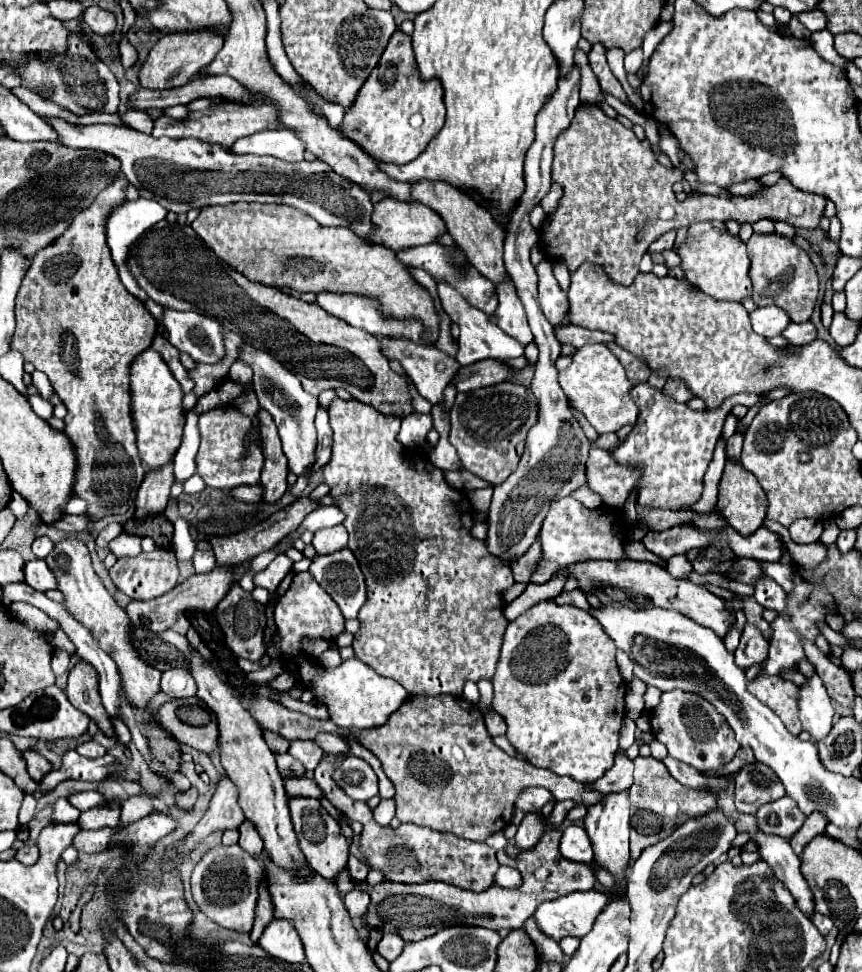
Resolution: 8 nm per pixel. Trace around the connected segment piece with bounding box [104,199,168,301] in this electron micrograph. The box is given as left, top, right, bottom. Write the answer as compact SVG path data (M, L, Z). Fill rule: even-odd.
M136 199L136 201L124 201L120 205L116 205L106 221L104 221L104 231L106 231L106 241L108 241L108 247L112 251L112 257L114 257L114 263L118 267L118 273L120 273L120 281L124 283L124 287L136 295L140 301L146 301L146 295L136 287L136 281L132 281L132 275L128 275L128 271L124 271L124 255L128 255L128 247L146 231L150 229L152 225L156 225L158 221L166 219L168 211L154 199Z

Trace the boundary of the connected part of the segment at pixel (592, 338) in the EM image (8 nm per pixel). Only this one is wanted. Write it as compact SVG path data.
M560 325L554 329L556 339L560 341L560 345L572 345L572 347L582 347L586 343L608 343L614 341L612 335L604 335L600 331L588 331L576 325Z

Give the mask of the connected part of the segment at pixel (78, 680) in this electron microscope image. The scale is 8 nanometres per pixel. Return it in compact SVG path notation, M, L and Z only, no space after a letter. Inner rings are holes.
M80 661L78 665L74 665L70 669L66 695L68 695L68 701L74 707L78 707L80 711L84 711L86 715L90 715L106 735L114 735L110 717L100 703L98 675L96 675L96 669L90 663ZM104 727L108 727L108 731Z

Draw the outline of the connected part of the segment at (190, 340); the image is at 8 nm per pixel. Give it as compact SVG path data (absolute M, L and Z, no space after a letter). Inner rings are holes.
M166 309L162 321L164 329L170 333L170 343L188 353L194 361L216 363L224 355L224 345L220 339L220 323L206 315L192 311Z

